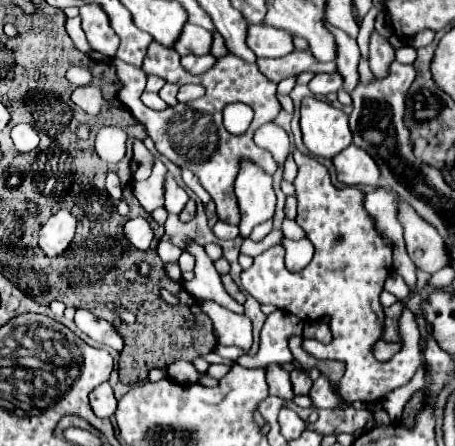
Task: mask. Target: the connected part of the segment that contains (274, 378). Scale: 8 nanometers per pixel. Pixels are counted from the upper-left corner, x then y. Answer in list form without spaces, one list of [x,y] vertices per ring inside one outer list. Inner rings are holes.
[[[268,365],[268,369],[270,369],[270,373],[266,379],[270,385],[270,395],[276,395],[276,397],[284,399],[286,403],[290,403],[294,399],[290,371],[286,367],[280,367],[280,365]]]

